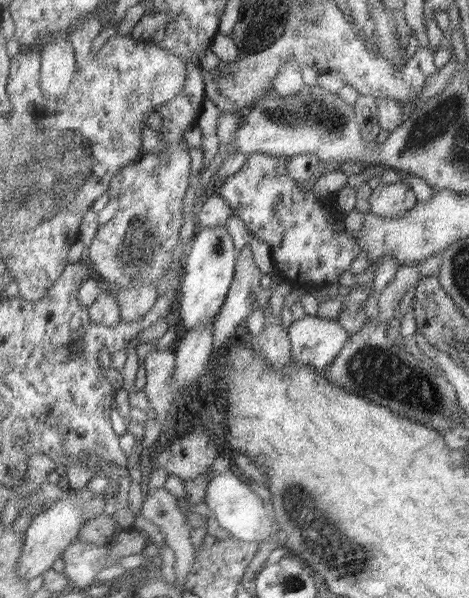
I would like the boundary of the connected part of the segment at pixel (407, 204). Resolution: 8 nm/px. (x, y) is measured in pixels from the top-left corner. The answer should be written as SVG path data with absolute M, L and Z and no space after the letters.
M397 181L387 186L377 186L369 196L370 211L381 218L397 218L415 210L418 196L405 181Z

